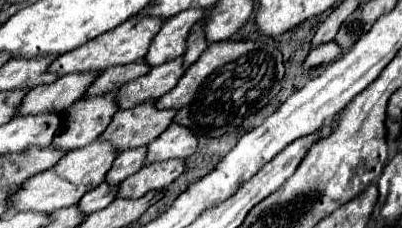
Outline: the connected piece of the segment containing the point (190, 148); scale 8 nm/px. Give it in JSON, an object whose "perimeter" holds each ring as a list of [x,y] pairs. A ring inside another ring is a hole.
{"perimeter":[[[170,124],[166,128],[166,132],[152,140],[146,148],[148,148],[148,156],[144,160],[144,166],[152,164],[152,162],[162,162],[162,160],[170,160],[170,158],[182,158],[186,160],[188,156],[192,156],[196,152],[196,136],[180,126],[180,124]]]}

